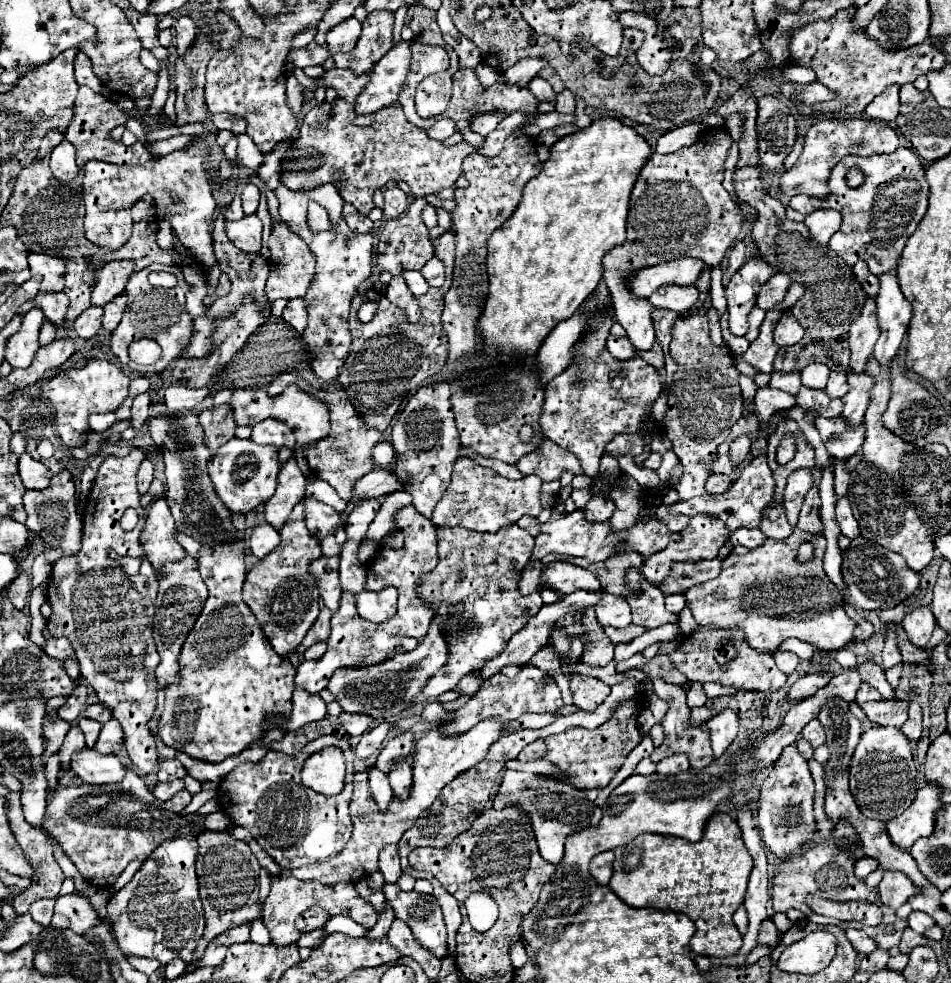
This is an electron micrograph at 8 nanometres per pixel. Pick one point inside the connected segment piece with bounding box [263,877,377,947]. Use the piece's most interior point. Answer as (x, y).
(288, 899)

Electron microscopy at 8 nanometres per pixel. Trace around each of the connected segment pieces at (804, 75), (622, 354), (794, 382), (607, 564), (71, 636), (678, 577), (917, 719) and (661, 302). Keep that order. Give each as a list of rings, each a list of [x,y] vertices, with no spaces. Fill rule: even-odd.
[[[795,65],[787,67],[785,71],[781,69],[781,73],[783,73],[783,79],[787,83],[811,83],[811,81],[815,81],[815,73],[811,73],[811,69],[803,69],[803,67],[795,67]]]
[[[609,335],[605,347],[617,359],[631,359],[635,355],[635,349],[633,349],[633,345],[629,343],[627,337],[613,337],[613,335]]]
[[[771,373],[771,383],[769,387],[773,389],[781,389],[789,395],[797,395],[799,393],[799,387],[801,387],[801,379],[799,375],[793,375],[793,373],[787,373],[787,375],[781,375],[781,373]]]
[[[635,552],[616,553],[614,558],[608,558],[601,561],[601,563],[589,563],[589,561],[577,559],[577,557],[567,557],[567,561],[587,569],[589,573],[593,573],[601,581],[603,591],[607,591],[607,593],[615,593],[615,595],[623,595],[623,597],[633,593],[640,593],[640,590],[625,585],[627,569],[637,565],[639,575],[643,571],[643,561],[641,561],[641,557],[637,557]]]
[[[135,447],[125,457],[105,457],[103,465],[97,471],[97,477],[93,481],[93,489],[89,493],[89,501],[85,507],[83,517],[83,547],[77,557],[63,557],[53,567],[51,579],[49,579],[49,603],[53,607],[51,617],[47,619],[47,633],[53,637],[67,637],[77,653],[77,661],[81,667],[81,675],[85,681],[95,689],[99,701],[111,709],[113,717],[121,723],[125,731],[125,749],[129,753],[131,763],[141,773],[151,773],[157,763],[157,749],[155,739],[147,727],[151,721],[155,707],[157,707],[157,681],[155,681],[155,669],[159,665],[159,653],[153,641],[153,615],[155,615],[155,597],[157,597],[157,571],[151,569],[149,561],[141,555],[141,543],[139,535],[145,525],[145,511],[139,505],[139,491],[137,491],[137,471],[141,461],[145,459],[145,451]],[[125,509],[137,509],[139,523],[133,531],[123,531],[119,525],[121,515]],[[115,549],[117,555],[131,555],[141,557],[141,569],[137,575],[127,575],[119,561],[109,559],[109,551]]]
[[[719,557],[712,560],[704,559],[695,563],[673,563],[669,575],[665,577],[665,581],[661,581],[661,583],[653,583],[653,585],[657,585],[657,587],[663,591],[663,595],[685,593],[689,587],[695,587],[695,585],[701,585],[701,583],[705,583],[705,581],[709,581],[709,579],[715,579],[715,577],[719,575],[721,565],[722,560],[719,559]]]
[[[917,703],[909,705],[909,719],[901,727],[901,731],[907,735],[907,739],[917,741],[921,737],[921,707]]]
[[[665,285],[649,297],[649,303],[657,309],[671,309],[675,313],[685,313],[687,309],[691,309],[691,305],[695,305],[697,297],[699,297],[699,291],[695,285],[691,287]]]

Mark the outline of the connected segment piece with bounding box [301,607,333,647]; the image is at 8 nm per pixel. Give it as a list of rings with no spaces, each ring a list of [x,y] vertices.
[[[321,607],[321,615],[319,615],[319,619],[313,623],[313,627],[309,629],[309,633],[303,637],[303,641],[301,641],[301,645],[303,647],[311,647],[313,643],[317,643],[317,641],[327,641],[327,637],[329,637],[329,621],[331,621],[331,611],[327,609],[327,607]]]

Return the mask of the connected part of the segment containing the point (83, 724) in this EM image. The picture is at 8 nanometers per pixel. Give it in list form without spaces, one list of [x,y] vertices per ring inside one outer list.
[[[83,717],[83,719],[79,719],[77,721],[77,725],[81,727],[81,731],[85,733],[85,739],[87,739],[87,747],[95,747],[95,743],[97,743],[97,739],[99,739],[99,731],[101,731],[101,723],[99,721],[93,721],[93,719],[87,719],[87,717]]]

